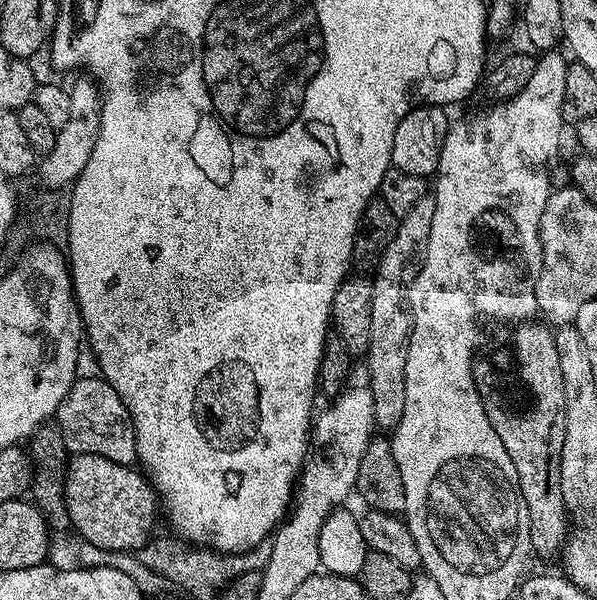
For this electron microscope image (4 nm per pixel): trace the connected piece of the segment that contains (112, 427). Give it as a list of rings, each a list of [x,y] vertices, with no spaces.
[[[82,376],[75,381],[60,404],[56,425],[66,437],[66,449],[71,455],[95,454],[125,466],[137,459],[136,436],[128,408],[124,408],[116,388],[112,388],[112,384],[101,376]]]

